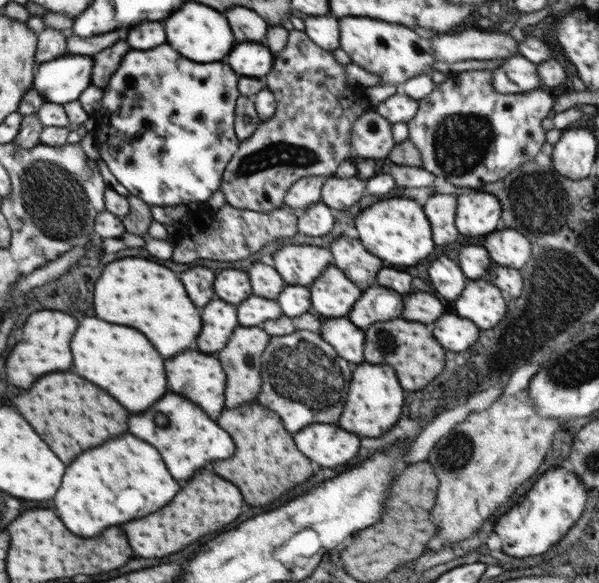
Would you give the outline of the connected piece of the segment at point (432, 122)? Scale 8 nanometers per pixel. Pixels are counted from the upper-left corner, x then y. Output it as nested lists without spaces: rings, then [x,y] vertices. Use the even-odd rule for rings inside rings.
[[[468,70],[447,76],[443,83],[436,85],[431,94],[418,101],[416,115],[407,122],[408,140],[420,150],[423,168],[437,178],[455,186],[479,188],[501,180],[512,169],[534,161],[535,155],[546,143],[546,132],[541,121],[551,112],[554,100],[542,89],[533,89],[512,95],[499,94],[492,87],[492,71]]]

